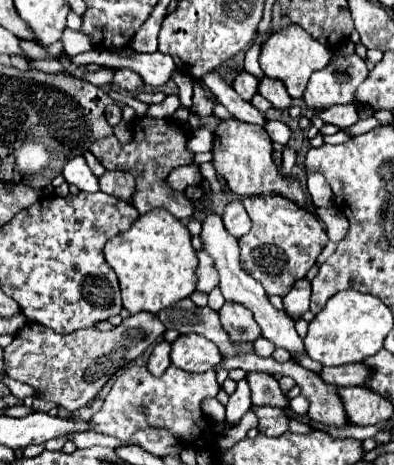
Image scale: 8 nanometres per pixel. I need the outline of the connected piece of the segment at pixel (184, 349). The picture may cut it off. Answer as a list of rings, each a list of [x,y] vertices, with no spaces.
[[[180,335],[172,343],[170,359],[176,367],[192,373],[202,373],[206,369],[216,369],[222,361],[218,347],[202,335]]]

